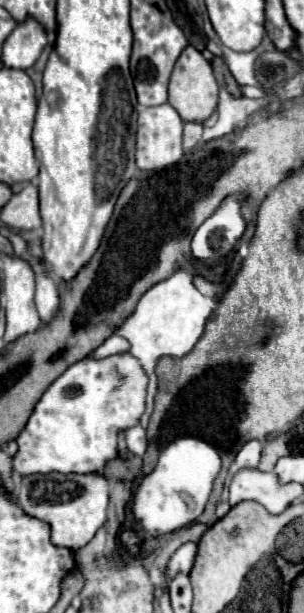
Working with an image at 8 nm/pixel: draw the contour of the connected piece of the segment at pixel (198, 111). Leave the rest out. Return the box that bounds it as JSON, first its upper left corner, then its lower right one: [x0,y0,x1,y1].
[169,45,219,123]

